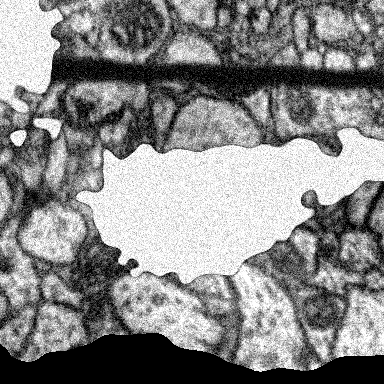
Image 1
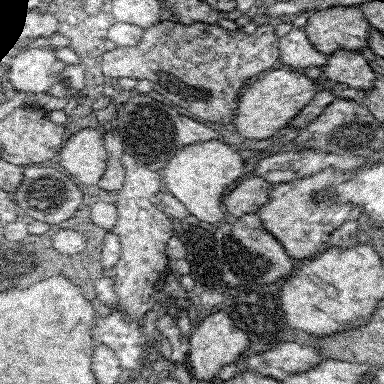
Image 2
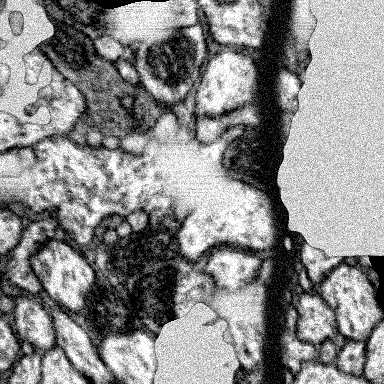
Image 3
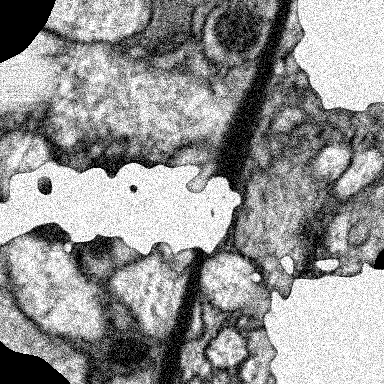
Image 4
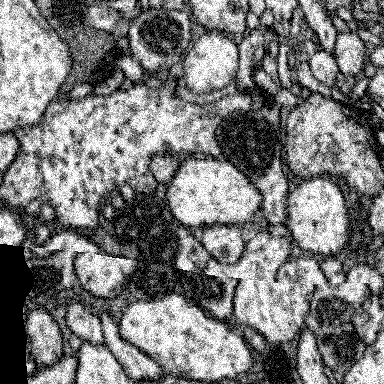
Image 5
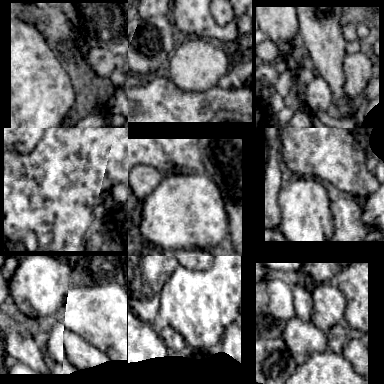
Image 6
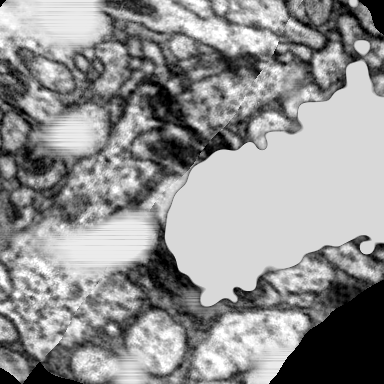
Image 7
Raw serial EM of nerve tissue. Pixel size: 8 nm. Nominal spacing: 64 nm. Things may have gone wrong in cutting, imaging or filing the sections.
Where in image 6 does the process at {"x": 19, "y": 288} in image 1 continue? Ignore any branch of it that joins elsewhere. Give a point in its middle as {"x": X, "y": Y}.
{"x": 24, "y": 349}

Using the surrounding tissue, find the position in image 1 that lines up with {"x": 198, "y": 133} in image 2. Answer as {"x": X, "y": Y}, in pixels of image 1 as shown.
{"x": 258, "y": 117}

